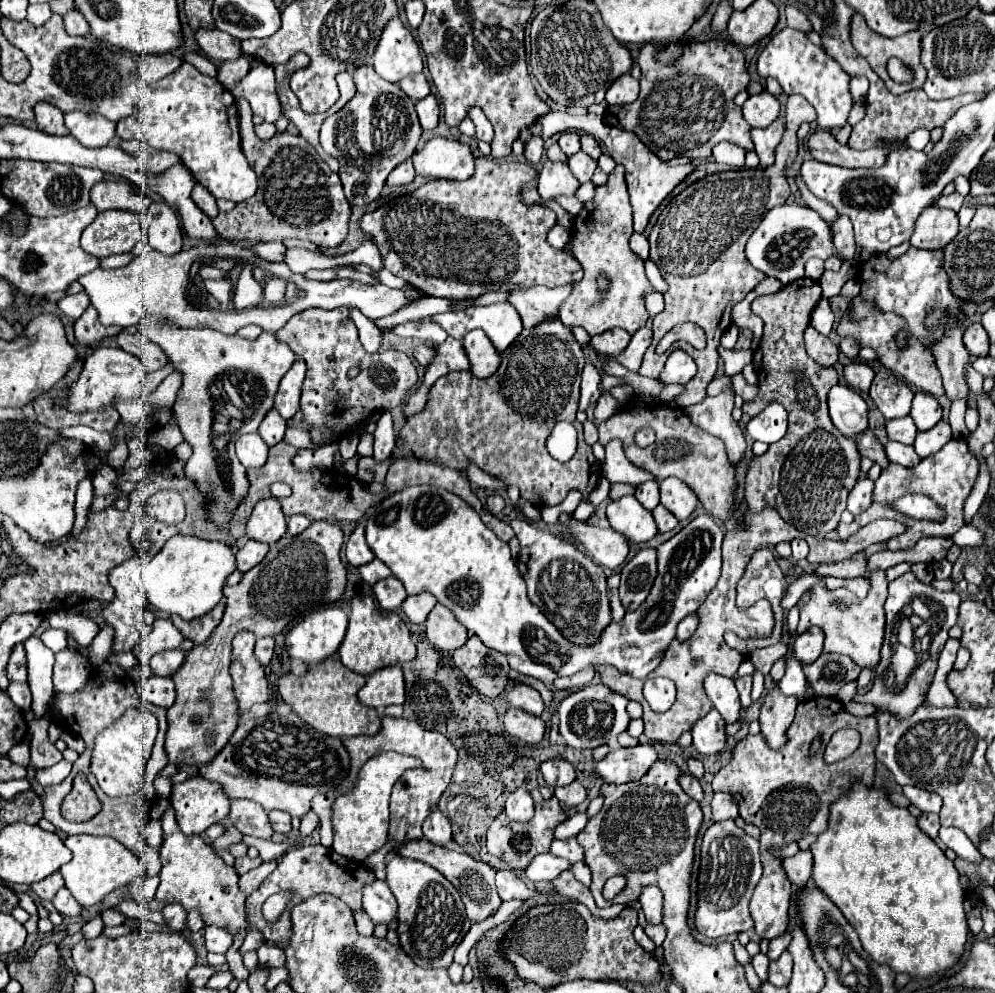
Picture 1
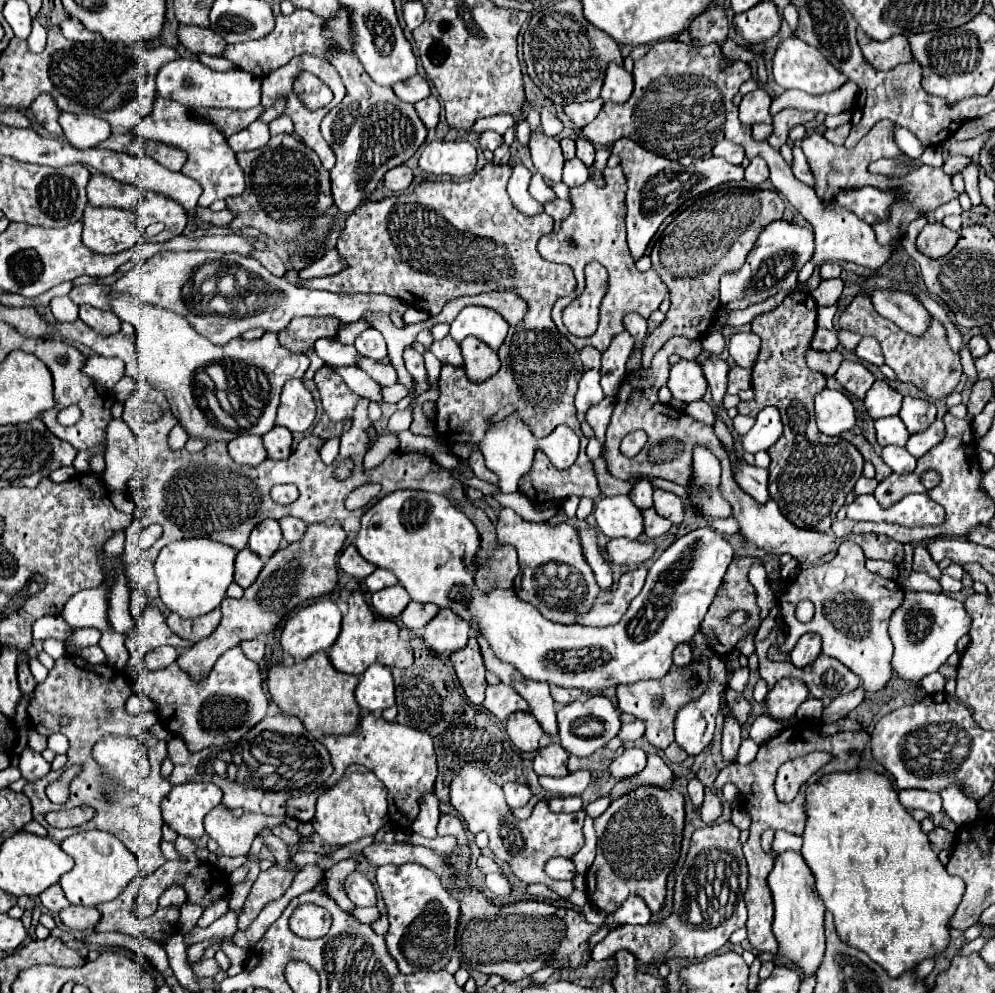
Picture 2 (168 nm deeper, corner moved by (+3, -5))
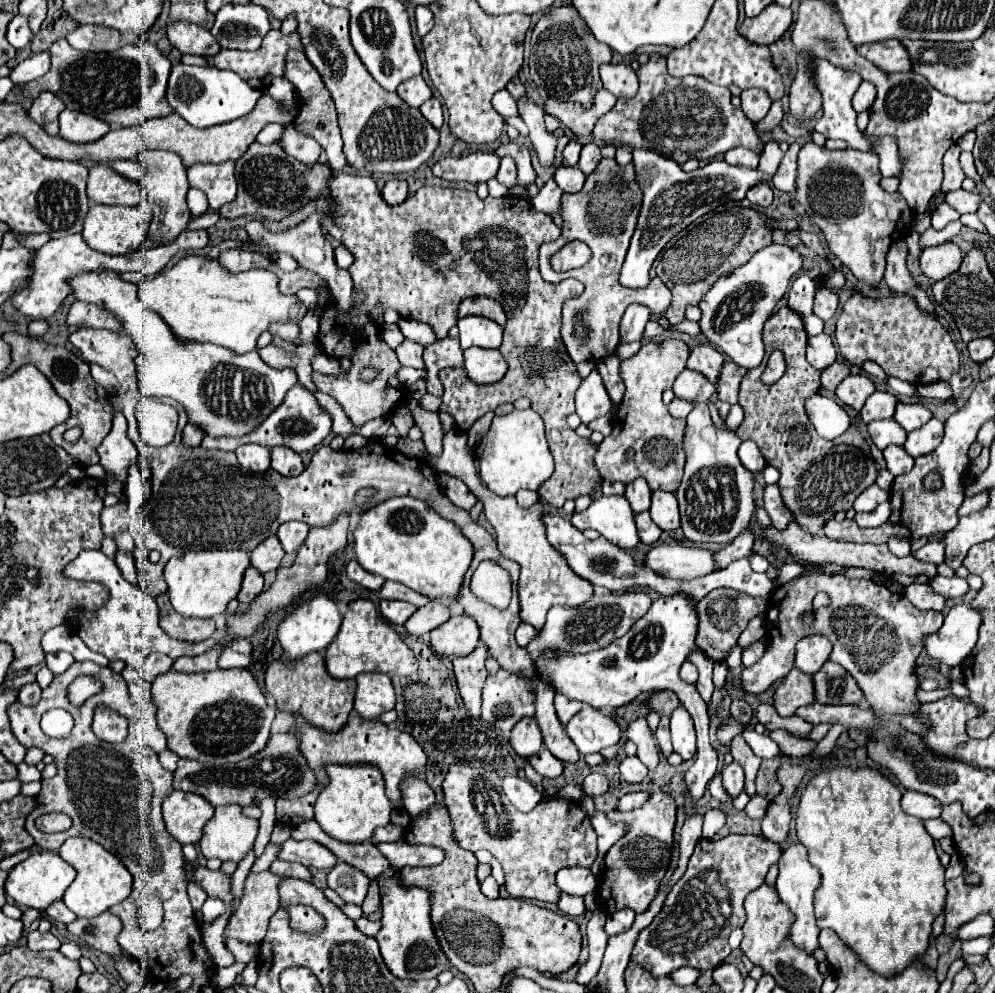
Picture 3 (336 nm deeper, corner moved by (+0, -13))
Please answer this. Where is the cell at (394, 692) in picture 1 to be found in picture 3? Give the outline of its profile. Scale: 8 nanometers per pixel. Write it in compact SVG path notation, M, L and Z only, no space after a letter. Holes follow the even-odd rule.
M378 672L358 674L356 682L358 682L358 688L356 688L354 710L362 718L376 720L380 714L394 708L396 694L388 674L378 674Z

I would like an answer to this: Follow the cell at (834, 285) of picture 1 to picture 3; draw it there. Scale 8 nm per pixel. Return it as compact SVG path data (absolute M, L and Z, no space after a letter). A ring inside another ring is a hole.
M820 288L816 292L816 298L814 298L814 314L818 318L822 318L824 322L830 320L838 308L838 292L830 290L830 288Z

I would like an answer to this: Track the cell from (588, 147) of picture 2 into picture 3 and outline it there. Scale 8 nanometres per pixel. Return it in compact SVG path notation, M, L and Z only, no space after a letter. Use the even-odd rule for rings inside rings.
M588 142L588 144L582 146L582 154L580 154L580 162L578 162L578 166L580 166L580 170L582 170L584 174L590 174L590 172L598 166L600 160L602 160L602 156L600 156L600 148L598 148L598 144Z

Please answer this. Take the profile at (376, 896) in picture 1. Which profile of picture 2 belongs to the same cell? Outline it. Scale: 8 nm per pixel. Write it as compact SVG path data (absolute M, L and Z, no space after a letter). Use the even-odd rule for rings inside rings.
M351 872L345 880L345 892L355 906L375 906L377 896L373 884L367 880L363 872Z

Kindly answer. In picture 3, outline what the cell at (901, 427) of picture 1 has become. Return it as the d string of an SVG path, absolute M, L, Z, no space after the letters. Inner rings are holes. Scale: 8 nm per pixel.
M896 420L872 422L872 424L868 424L868 432L870 432L870 438L874 440L874 444L880 450L884 450L890 444L904 446L904 440L906 440L906 432L904 432L904 428L900 428L896 424Z

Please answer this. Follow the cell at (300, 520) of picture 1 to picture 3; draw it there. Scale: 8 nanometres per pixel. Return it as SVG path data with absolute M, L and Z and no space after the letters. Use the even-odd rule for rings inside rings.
M288 522L288 524L282 524L278 528L276 536L282 542L284 550L286 552L292 552L292 548L298 550L302 546L302 542L308 536L308 532L310 532L310 526L308 524L304 524L304 522Z

